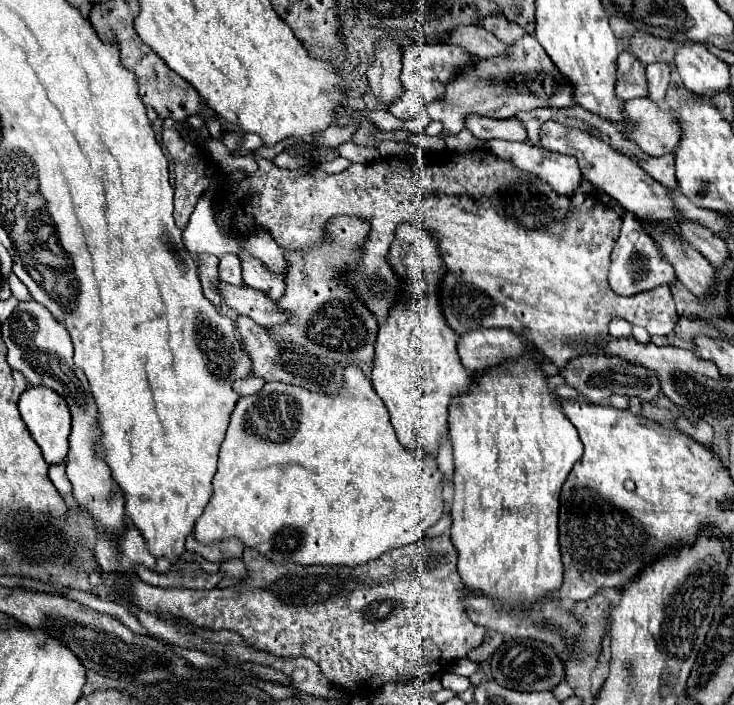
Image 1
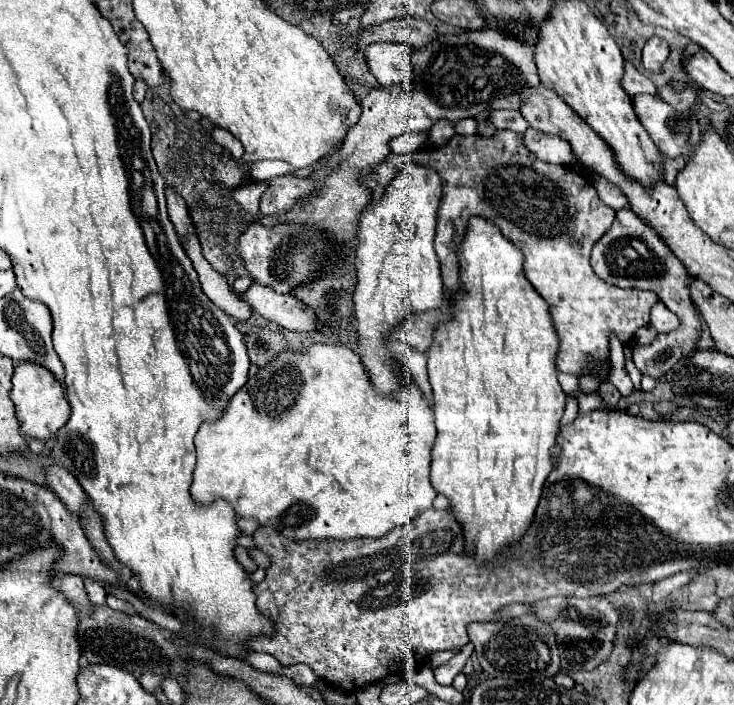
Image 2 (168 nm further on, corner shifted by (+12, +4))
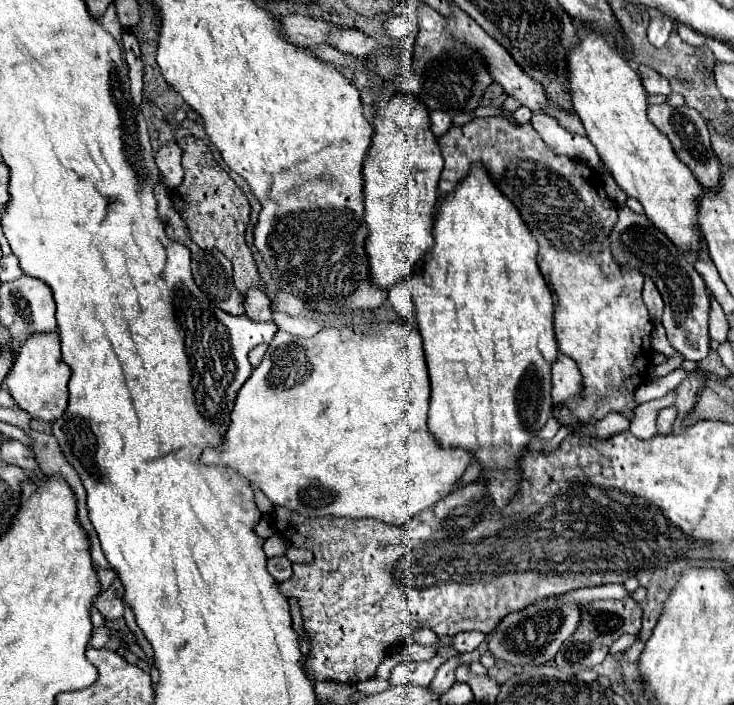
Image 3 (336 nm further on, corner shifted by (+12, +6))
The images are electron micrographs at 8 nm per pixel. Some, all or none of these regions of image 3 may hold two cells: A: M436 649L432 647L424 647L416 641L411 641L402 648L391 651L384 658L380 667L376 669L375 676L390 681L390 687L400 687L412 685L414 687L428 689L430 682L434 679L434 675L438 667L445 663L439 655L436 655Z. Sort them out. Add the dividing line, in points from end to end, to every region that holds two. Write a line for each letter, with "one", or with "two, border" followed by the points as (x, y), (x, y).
A: two, border (435, 653), (428, 659), (399, 662), (390, 671), (389, 679)

